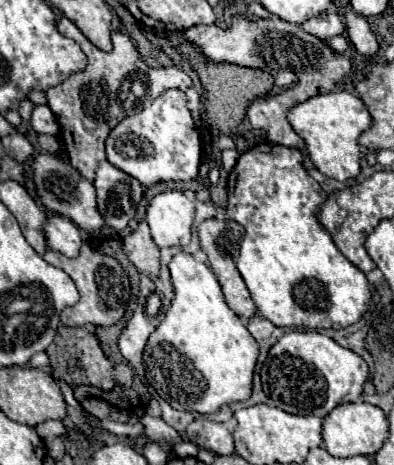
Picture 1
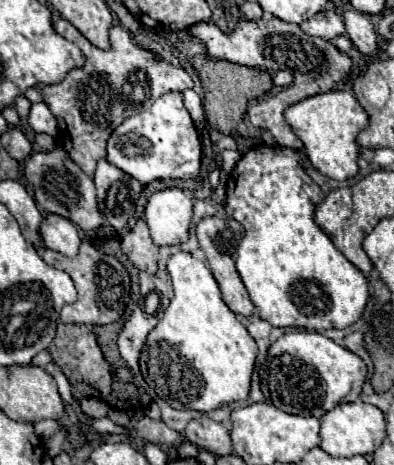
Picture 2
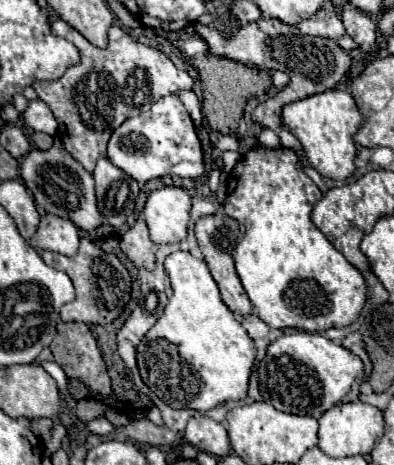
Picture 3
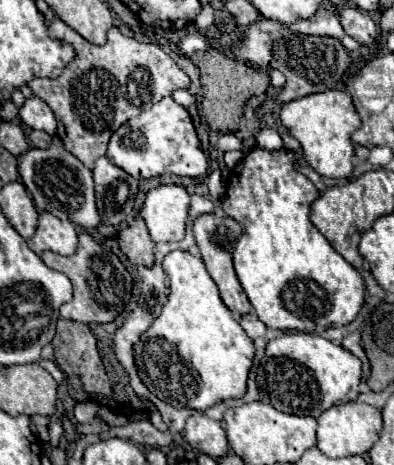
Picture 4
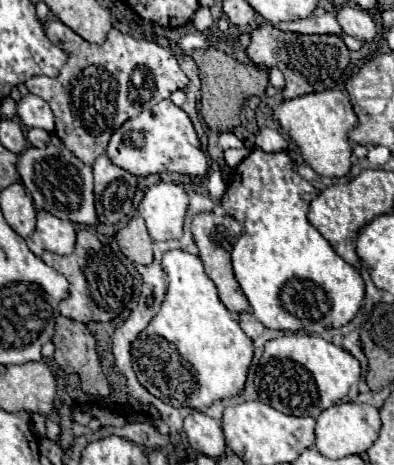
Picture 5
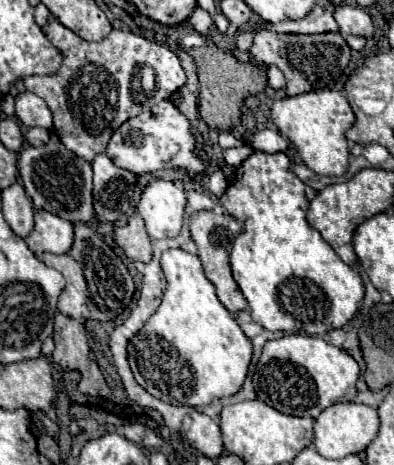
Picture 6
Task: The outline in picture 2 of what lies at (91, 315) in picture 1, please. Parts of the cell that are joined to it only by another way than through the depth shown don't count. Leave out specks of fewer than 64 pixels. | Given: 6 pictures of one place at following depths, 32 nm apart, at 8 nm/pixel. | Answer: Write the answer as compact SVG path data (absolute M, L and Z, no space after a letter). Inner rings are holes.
M84 240L80 244L80 252L74 258L62 256L58 252L52 250L44 250L42 258L46 264L66 272L76 290L78 290L78 300L74 304L66 304L60 312L60 320L62 322L76 322L76 324L112 324L114 320L118 320L130 300L130 276L124 270L124 266L108 254L102 254L96 250L94 244L90 244L88 240Z

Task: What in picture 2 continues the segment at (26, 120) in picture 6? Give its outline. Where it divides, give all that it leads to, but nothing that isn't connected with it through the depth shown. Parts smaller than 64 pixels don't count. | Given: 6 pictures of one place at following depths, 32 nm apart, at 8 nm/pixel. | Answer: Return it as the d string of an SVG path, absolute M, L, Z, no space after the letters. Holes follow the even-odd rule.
M36 102L36 104L30 106L28 124L34 128L34 132L44 132L44 134L50 134L50 136L58 134L56 118L52 116L50 108L44 102Z

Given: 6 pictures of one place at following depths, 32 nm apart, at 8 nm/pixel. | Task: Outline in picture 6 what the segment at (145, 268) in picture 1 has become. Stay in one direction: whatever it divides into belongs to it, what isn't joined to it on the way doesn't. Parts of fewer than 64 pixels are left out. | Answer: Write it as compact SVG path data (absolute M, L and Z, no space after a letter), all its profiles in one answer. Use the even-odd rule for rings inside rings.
M132 214L128 218L126 226L114 228L114 240L128 258L140 260L140 262L150 262L150 258L152 258L150 238L146 234L144 220L138 214Z

